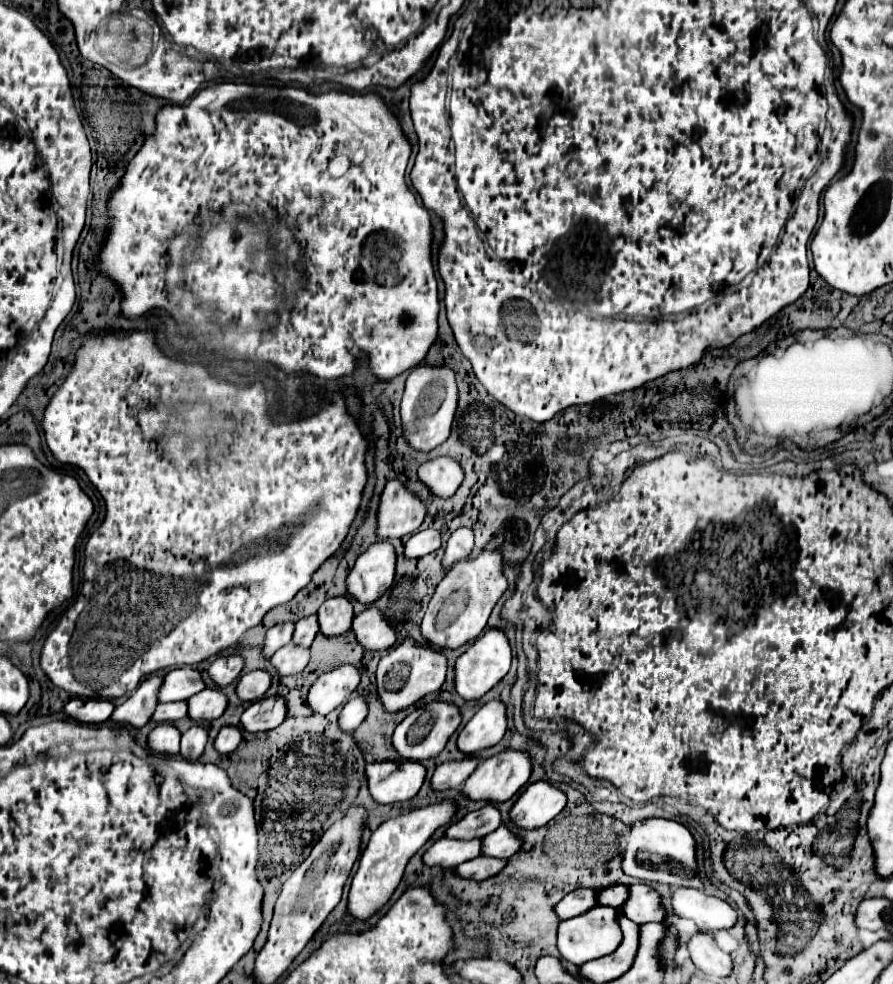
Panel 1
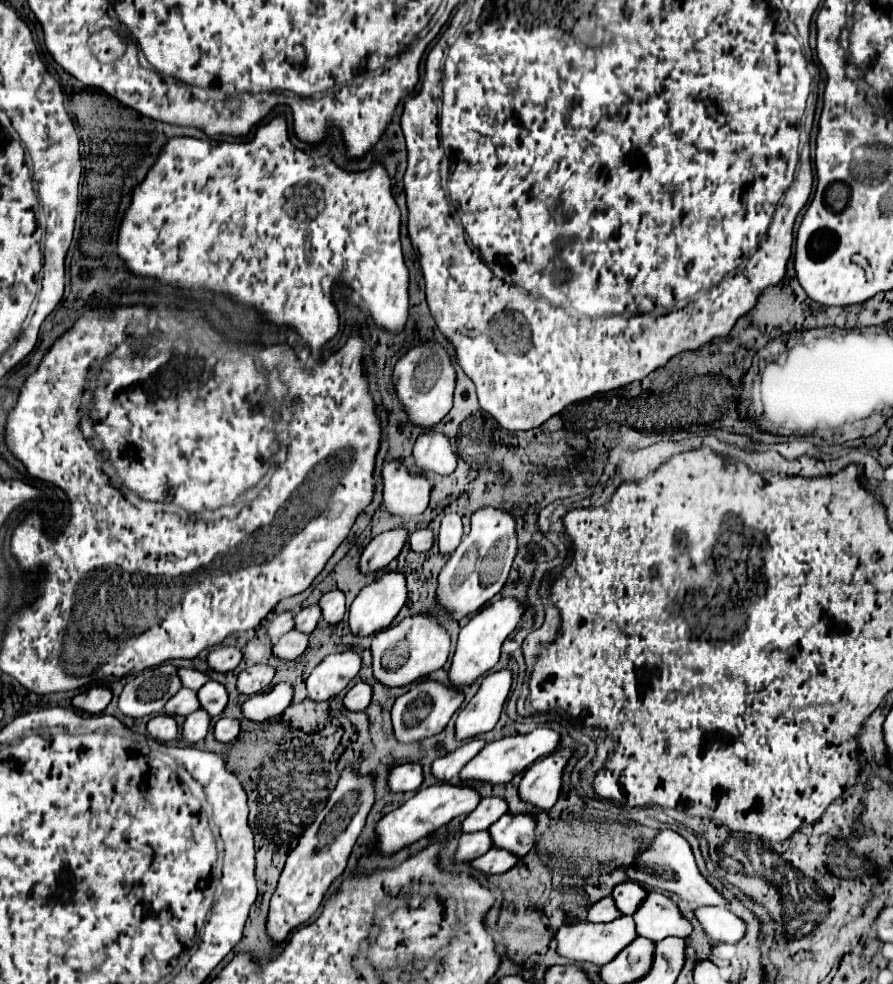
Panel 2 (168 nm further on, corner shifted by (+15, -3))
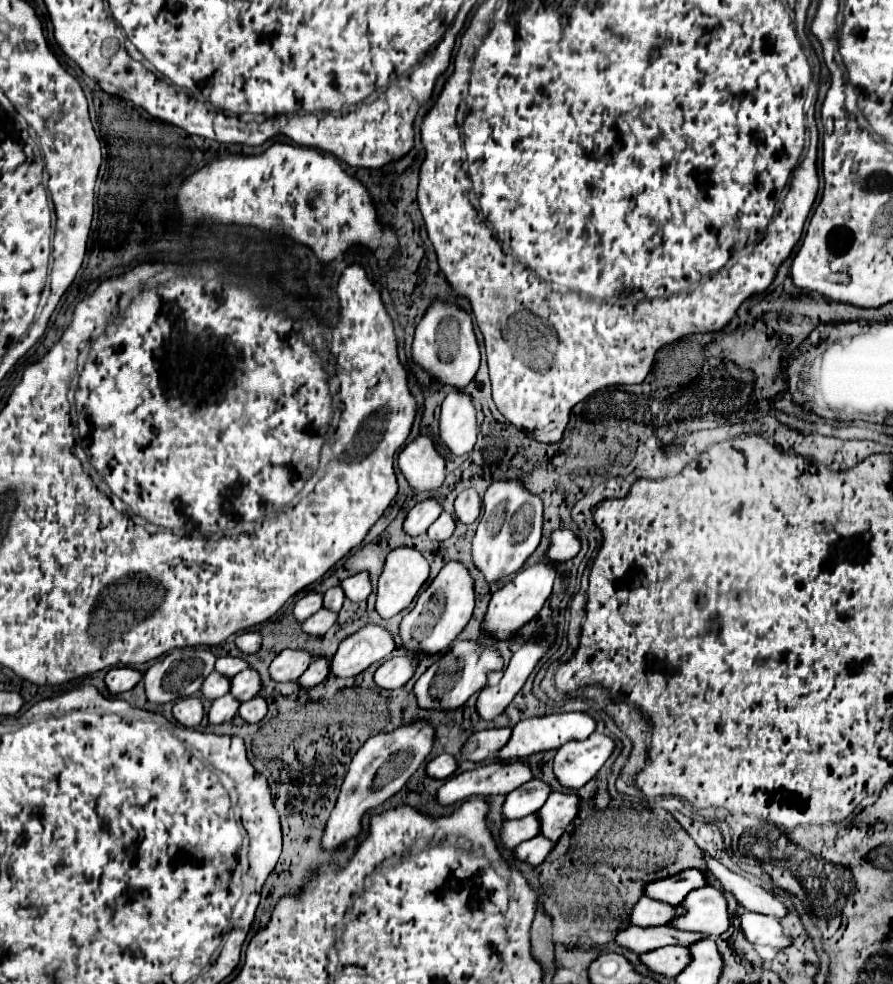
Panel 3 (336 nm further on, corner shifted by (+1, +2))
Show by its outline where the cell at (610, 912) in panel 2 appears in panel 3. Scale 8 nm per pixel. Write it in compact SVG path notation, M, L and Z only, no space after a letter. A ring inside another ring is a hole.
M640 897L638 903L632 907L630 923L636 925L666 925L670 917L674 917L680 909L674 909L672 905L666 905L662 901L654 901L648 897Z

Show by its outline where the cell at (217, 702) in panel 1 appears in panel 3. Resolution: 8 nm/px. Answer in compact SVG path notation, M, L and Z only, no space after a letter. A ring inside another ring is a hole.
M244 669L238 675L234 675L234 679L230 679L230 695L240 703L250 701L258 693L258 689L260 689L260 677L256 671Z

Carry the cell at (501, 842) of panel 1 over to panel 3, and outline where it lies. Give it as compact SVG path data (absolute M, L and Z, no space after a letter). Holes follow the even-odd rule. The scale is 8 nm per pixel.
M550 793L546 803L536 811L540 823L540 835L550 841L558 841L566 825L578 813L578 797L572 793Z

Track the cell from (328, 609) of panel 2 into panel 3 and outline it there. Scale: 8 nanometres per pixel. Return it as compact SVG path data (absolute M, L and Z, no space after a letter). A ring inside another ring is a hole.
M358 573L358 575L352 575L348 579L342 581L342 589L344 589L344 595L354 601L354 603L360 603L360 601L366 601L366 597L370 595L372 587L370 587L370 581L368 581L368 573Z

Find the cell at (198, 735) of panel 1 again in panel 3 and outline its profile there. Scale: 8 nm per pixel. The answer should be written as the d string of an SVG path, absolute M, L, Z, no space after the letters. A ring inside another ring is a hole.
M230 695L216 699L208 711L210 725L220 725L226 721L232 721L232 717L238 713L238 707L240 707L240 703L234 701L234 697L230 697Z

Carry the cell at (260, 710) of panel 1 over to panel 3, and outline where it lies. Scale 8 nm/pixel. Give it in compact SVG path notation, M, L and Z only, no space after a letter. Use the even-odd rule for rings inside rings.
M316 659L316 661L312 661L310 667L302 673L304 681L302 681L302 679L296 681L298 687L300 687L300 689L312 689L312 687L320 685L320 683L328 677L328 665L330 665L328 659Z

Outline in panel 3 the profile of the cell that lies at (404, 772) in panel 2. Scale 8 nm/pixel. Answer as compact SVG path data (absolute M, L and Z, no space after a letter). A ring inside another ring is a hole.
M442 753L442 755L434 757L432 761L428 761L426 775L430 779L446 779L446 777L450 777L454 773L454 769L456 769L456 759L452 755Z

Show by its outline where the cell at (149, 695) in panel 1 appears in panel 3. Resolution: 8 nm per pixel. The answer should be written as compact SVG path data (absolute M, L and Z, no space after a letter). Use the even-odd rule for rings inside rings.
M180 649L172 651L158 661L146 671L144 675L144 687L146 687L146 697L150 703L168 703L176 699L188 699L200 691L202 681L214 671L214 661L216 657L206 651L206 649Z

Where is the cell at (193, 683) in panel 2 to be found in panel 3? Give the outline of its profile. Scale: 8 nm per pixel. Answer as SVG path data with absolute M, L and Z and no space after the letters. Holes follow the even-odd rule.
M220 657L214 665L214 671L222 673L224 677L232 679L236 673L240 673L242 669L246 669L248 663L244 659L236 659L236 657Z

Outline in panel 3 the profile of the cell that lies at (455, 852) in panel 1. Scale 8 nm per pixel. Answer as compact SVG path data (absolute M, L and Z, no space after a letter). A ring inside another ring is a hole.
M528 815L524 819L504 821L500 829L500 841L506 849L514 849L516 845L520 845L526 839L532 839L534 835L538 835L538 821L534 815Z

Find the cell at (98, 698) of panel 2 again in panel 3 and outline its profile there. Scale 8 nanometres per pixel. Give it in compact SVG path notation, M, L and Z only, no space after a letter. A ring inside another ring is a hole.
M116 667L116 669L110 669L106 673L104 683L106 683L106 689L108 689L110 695L118 695L118 693L124 693L124 691L132 689L140 681L140 677L142 675L134 669L130 669L130 667L126 667L126 669Z

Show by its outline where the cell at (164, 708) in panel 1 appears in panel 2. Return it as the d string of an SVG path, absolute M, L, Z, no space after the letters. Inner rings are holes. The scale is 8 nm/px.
M182 688L172 700L168 700L164 712L170 716L188 716L188 714L196 712L198 708L200 708L200 702L196 698L196 692Z

